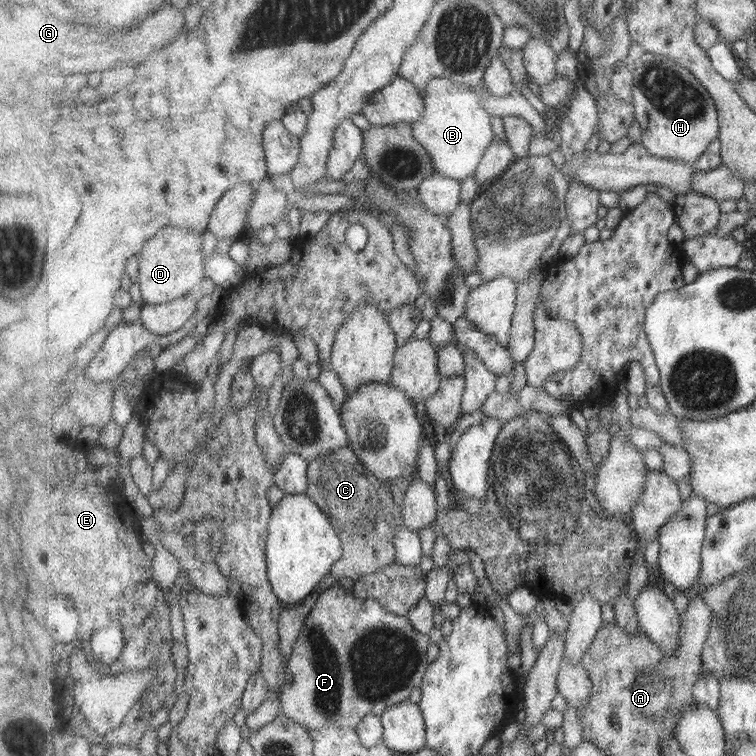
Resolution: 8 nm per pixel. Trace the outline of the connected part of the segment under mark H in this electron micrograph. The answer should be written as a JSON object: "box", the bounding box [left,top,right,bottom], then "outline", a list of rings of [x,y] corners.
{"box":[632,52,720,165],"outline":[[[645,52],[635,60],[632,69],[634,71],[633,104],[636,107],[636,119],[641,127],[641,142],[656,158],[695,165],[709,145],[720,136],[719,111],[712,94],[691,70],[681,66],[668,55]]]}

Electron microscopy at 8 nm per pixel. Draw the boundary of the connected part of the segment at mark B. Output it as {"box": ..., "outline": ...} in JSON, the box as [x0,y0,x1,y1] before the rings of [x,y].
{"box":[411,78,496,181],"outline":[[[433,78],[423,93],[424,117],[411,123],[413,137],[429,151],[437,173],[460,181],[467,177],[475,177],[477,168],[484,161],[485,153],[496,138],[491,124],[494,115],[485,109],[486,98],[492,98],[492,94],[483,87],[471,90],[461,83],[463,82]]]}

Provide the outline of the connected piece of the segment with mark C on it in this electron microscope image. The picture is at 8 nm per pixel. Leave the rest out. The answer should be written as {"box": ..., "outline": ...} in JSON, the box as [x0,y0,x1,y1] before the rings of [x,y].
{"box":[307,448,419,582],"outline":[[[342,448],[338,452],[333,452],[330,456],[317,457],[309,466],[309,486],[307,495],[332,519],[333,526],[336,526],[337,534],[344,543],[344,553],[341,560],[333,565],[332,576],[337,580],[339,578],[350,578],[353,582],[357,582],[365,575],[377,573],[385,566],[391,565],[396,561],[397,551],[393,544],[395,538],[395,528],[402,524],[405,498],[415,479],[419,479],[419,472],[413,473],[413,477],[405,478],[405,480],[389,481],[378,480],[375,473],[371,473],[365,468],[365,463],[361,462],[361,458],[353,449]]]}

